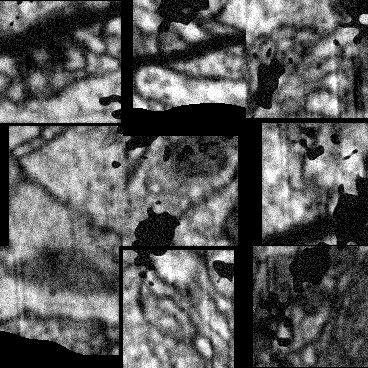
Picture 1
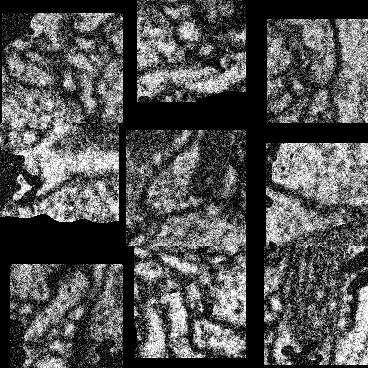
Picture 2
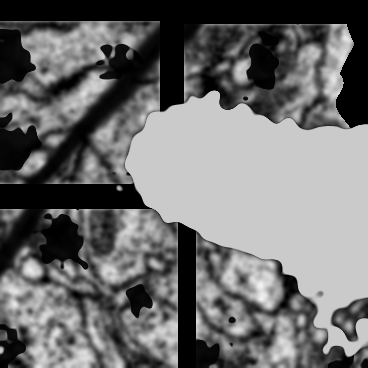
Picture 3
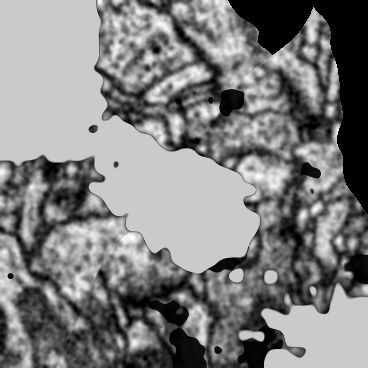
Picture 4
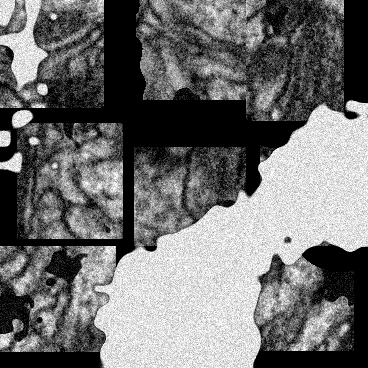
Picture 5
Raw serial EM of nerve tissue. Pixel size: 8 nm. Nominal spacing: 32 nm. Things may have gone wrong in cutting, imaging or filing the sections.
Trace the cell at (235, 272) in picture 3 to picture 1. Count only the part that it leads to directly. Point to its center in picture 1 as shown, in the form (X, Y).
(179, 267)

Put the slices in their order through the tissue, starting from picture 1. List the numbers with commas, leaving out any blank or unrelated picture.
1, 2, 5, 3, 4

